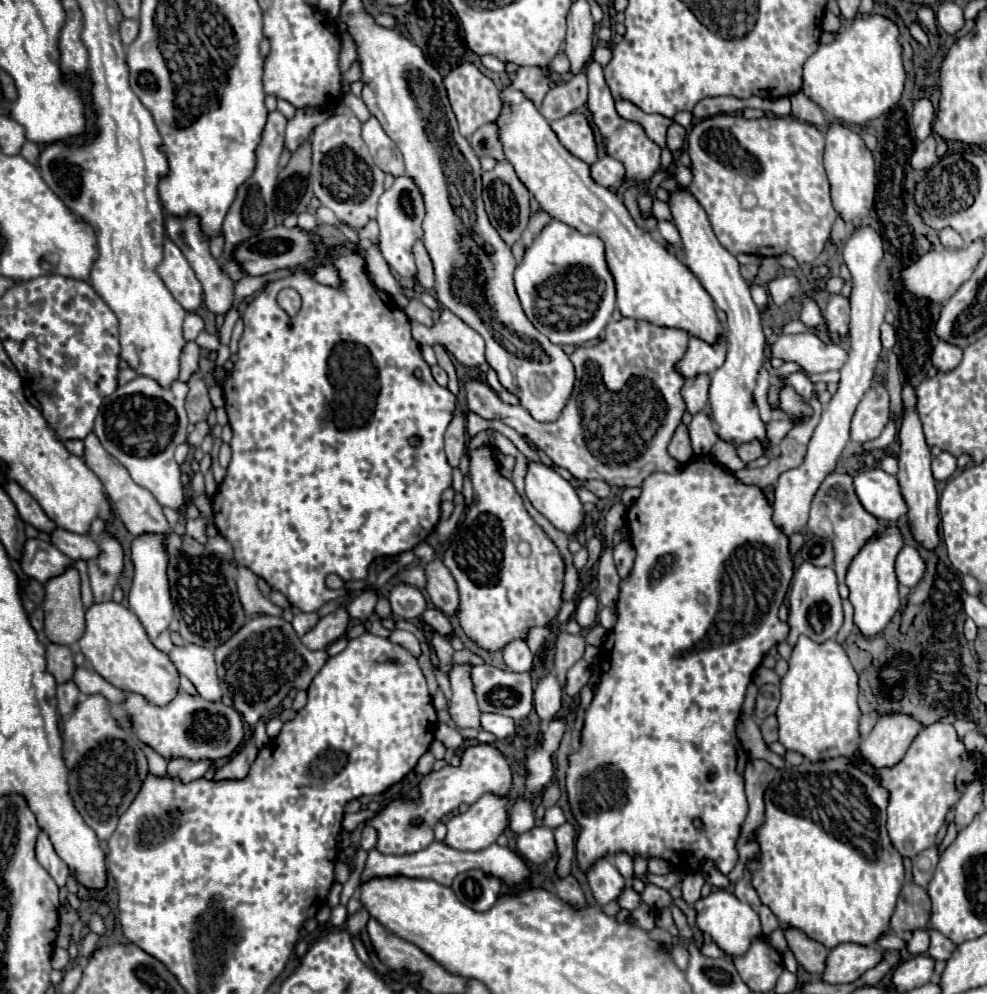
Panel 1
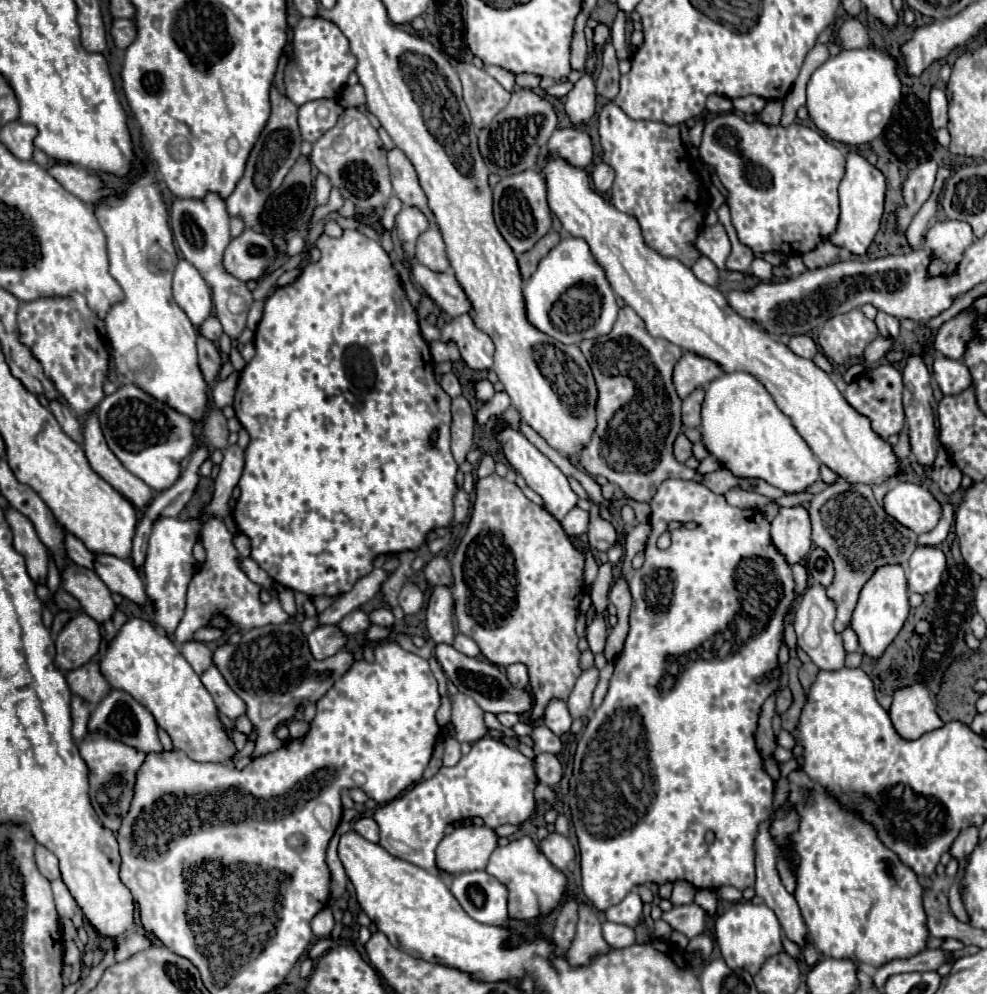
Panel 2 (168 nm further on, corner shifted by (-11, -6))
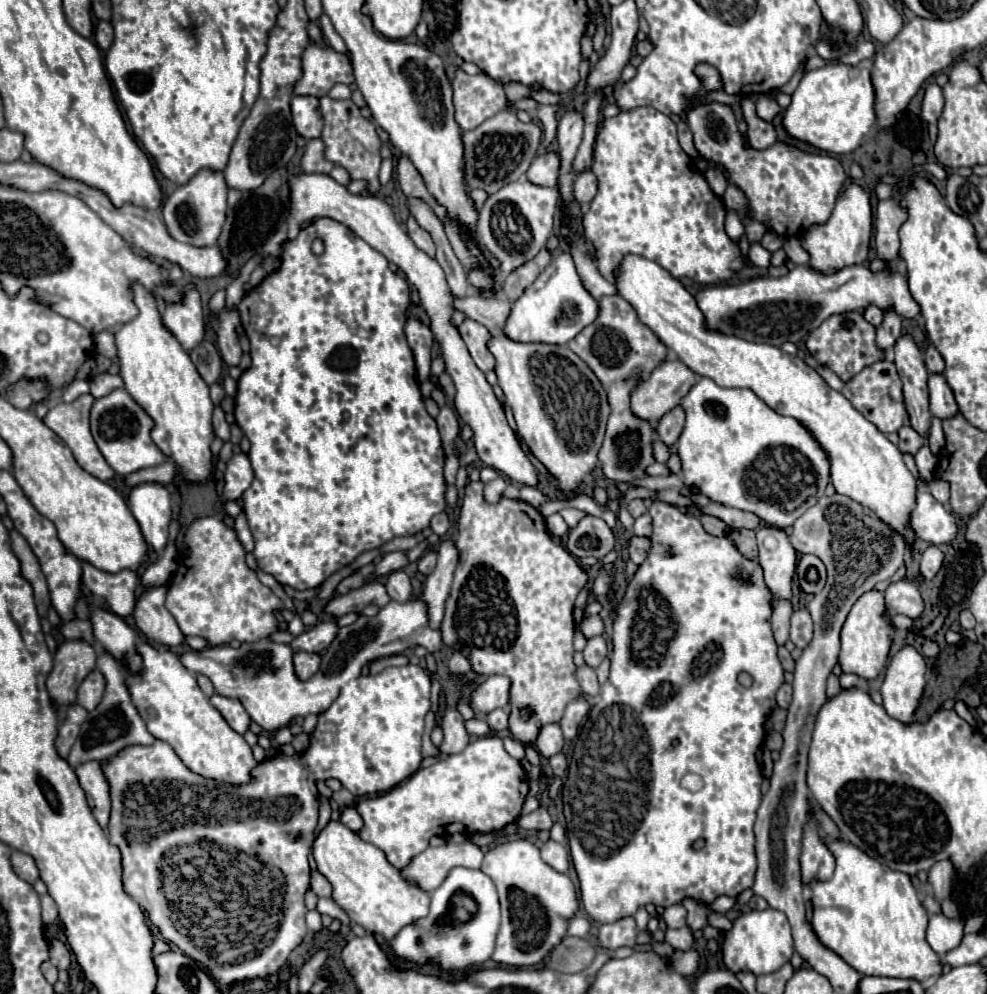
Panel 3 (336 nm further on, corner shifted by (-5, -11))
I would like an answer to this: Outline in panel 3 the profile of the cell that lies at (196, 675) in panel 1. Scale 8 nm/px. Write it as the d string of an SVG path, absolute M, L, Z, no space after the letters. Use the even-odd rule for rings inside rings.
M214 694L210 698L212 706L222 714L222 718L228 722L228 726L238 732L238 734L244 734L250 726L250 716L248 712L242 708L242 704L238 700L232 700L232 698L224 698L224 696L218 696Z

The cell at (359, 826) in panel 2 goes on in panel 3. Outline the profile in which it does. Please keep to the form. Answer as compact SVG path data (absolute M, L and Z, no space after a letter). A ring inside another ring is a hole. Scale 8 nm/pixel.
M348 806L348 808L342 810L342 814L340 814L340 822L346 824L346 826L348 826L350 830L354 830L354 832L358 832L358 830L362 828L362 818L360 818L360 814L356 812L354 806Z

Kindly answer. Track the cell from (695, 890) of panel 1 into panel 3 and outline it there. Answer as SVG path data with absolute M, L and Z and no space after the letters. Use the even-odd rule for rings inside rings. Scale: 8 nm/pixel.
M688 926L678 928L678 930L668 928L668 930L666 930L666 942L668 942L674 950L690 950L692 944L694 944L694 936L692 936L692 932L690 932Z

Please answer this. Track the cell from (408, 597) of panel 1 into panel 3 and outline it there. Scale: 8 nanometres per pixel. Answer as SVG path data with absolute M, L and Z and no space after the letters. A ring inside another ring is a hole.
M398 570L398 572L390 572L390 576L386 578L386 590L388 590L388 596L396 602L406 602L412 594L412 586L410 586L410 578L404 570Z

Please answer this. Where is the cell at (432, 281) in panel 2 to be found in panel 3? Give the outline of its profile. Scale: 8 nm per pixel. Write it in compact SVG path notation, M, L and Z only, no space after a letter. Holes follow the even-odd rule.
M466 296L454 298L456 310L462 310L468 318L484 324L490 332L498 332L504 328L510 316L510 302L506 298L486 298L486 296Z

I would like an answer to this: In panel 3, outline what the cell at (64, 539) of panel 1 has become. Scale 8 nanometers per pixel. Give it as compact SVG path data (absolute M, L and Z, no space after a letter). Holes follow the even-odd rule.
M156 586L146 590L134 608L134 618L136 618L136 626L140 628L140 632L164 646L178 646L184 644L184 636L182 630L178 628L174 616L170 616L170 612L164 606L166 600L166 588L164 586Z

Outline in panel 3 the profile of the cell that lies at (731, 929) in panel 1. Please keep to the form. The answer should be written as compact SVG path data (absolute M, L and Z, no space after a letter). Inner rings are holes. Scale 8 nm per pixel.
M766 908L762 912L752 910L748 914L742 914L738 920L734 920L732 930L724 934L722 954L724 954L724 964L732 972L746 970L760 976L782 968L782 964L790 962L794 954L794 942L786 916L774 908Z

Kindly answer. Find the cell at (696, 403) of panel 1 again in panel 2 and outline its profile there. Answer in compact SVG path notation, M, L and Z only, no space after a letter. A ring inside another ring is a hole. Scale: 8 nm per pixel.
M704 389L692 391L682 403L682 423L686 427L700 427L700 407L704 403Z

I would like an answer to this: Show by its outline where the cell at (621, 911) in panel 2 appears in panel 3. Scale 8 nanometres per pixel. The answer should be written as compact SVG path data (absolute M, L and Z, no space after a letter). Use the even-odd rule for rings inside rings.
M624 918L614 924L602 924L598 932L598 946L602 948L622 948L636 944L636 922L634 918Z

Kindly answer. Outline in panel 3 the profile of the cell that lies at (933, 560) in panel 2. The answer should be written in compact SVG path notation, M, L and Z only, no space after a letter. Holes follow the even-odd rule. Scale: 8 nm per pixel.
M928 546L922 554L922 560L920 560L920 574L926 580L932 580L936 576L936 572L940 570L942 560L944 560L944 552L938 546Z

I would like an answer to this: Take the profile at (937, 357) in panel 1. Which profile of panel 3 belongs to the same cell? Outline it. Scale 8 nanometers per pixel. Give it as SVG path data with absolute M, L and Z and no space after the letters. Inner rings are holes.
M930 374L928 390L930 390L930 412L932 412L932 416L946 420L946 418L954 418L958 414L958 404L956 404L954 394L952 394L952 390L946 384L942 374Z

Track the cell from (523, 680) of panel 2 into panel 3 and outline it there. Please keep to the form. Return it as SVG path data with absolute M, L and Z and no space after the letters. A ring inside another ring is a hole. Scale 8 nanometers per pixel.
M490 676L484 682L480 682L472 692L470 692L470 708L474 710L474 718L484 718L496 708L506 708L510 702L510 680L506 676Z

